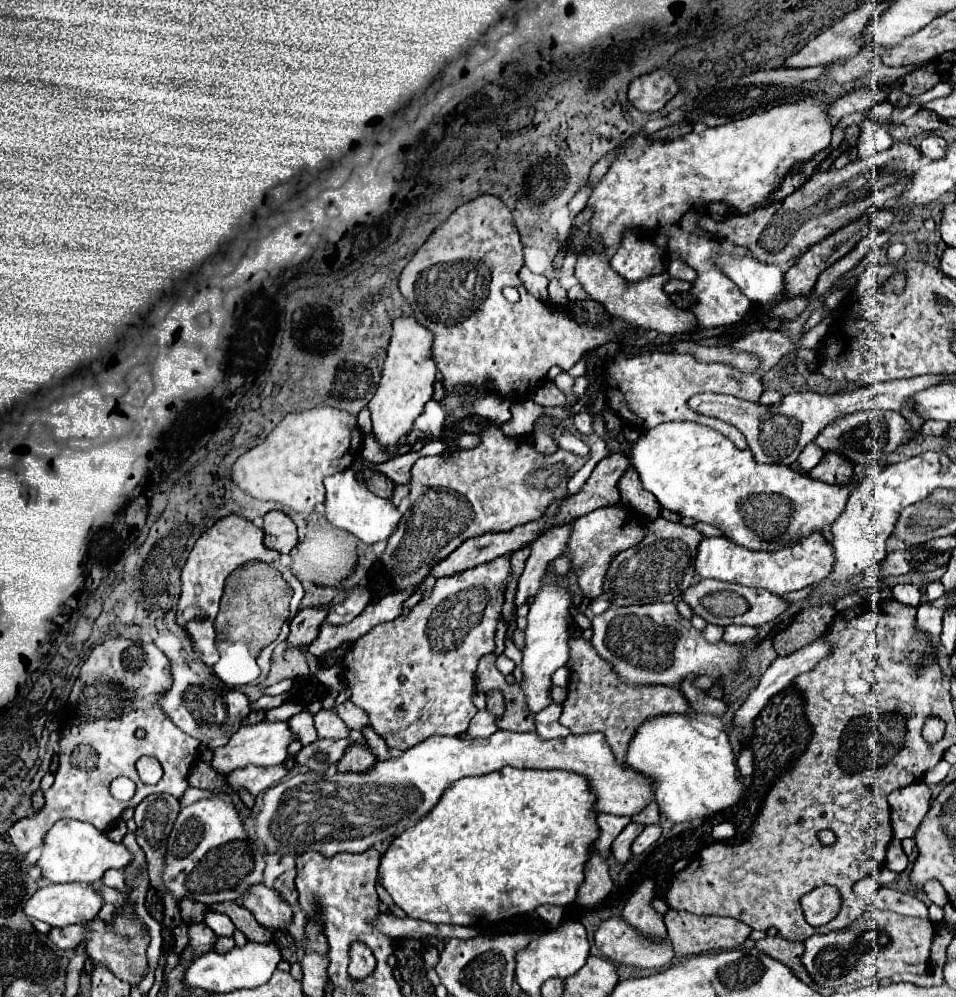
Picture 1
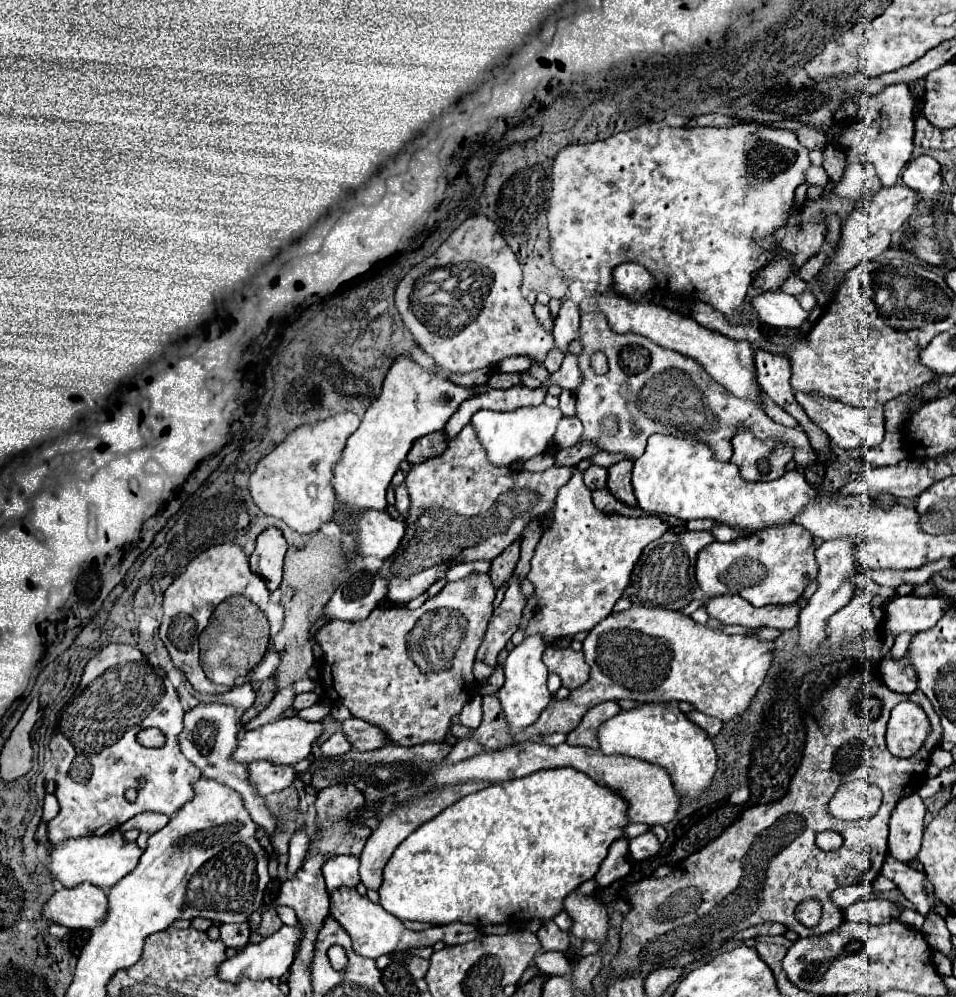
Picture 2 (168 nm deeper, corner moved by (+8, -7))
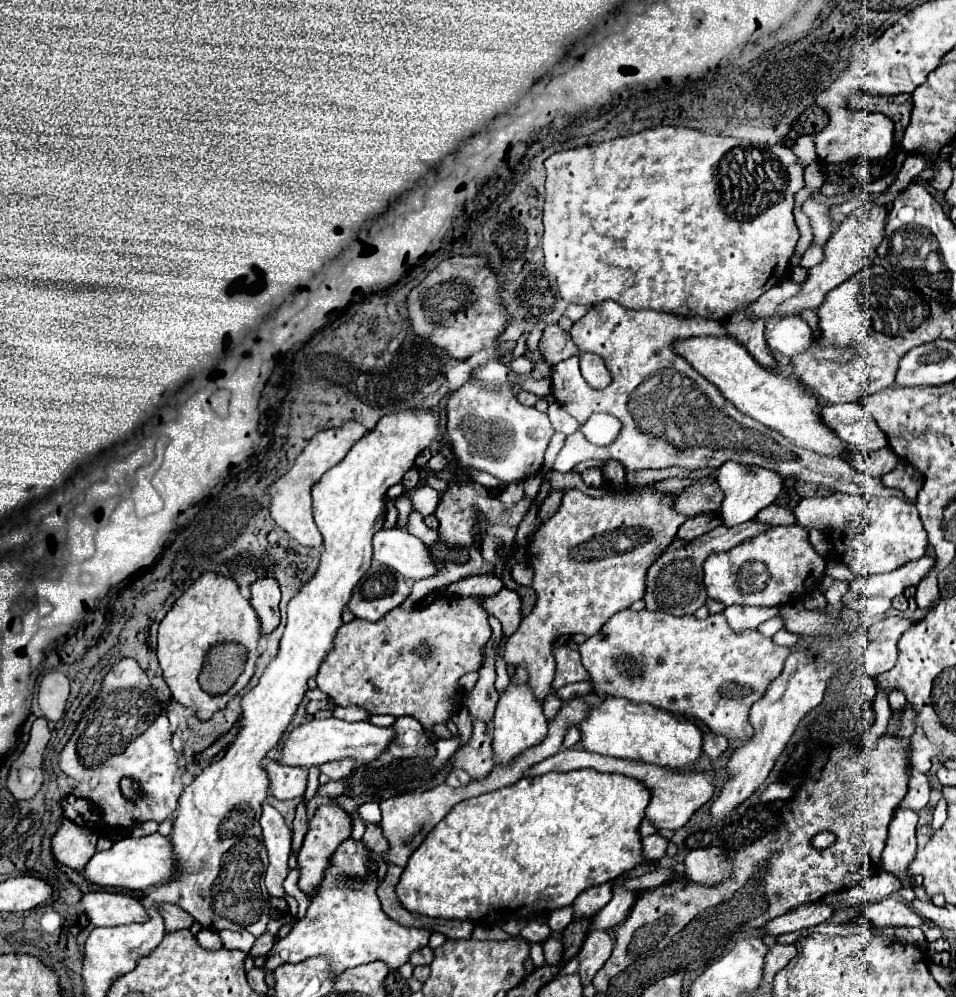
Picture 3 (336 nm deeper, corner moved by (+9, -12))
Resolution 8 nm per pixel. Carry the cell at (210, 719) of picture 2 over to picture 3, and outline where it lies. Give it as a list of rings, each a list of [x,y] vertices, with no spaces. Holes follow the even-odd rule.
[[[264,804],[262,808],[260,826],[262,826],[264,844],[266,844],[268,858],[270,858],[270,864],[264,876],[266,888],[270,896],[284,898],[286,890],[282,882],[288,876],[288,854],[290,854],[290,844],[292,844],[292,830],[286,826],[278,810],[274,810],[268,804]]]

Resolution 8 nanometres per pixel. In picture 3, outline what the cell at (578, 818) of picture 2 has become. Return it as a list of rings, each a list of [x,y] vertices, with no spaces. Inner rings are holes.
[[[576,770],[520,778],[512,786],[454,806],[410,856],[396,894],[410,912],[430,918],[484,922],[488,926],[496,926],[512,916],[536,914],[542,904],[546,906],[546,898],[548,912],[570,906],[578,894],[592,886],[612,882],[644,862],[658,864],[644,858],[638,832],[648,802],[650,790],[622,774]]]

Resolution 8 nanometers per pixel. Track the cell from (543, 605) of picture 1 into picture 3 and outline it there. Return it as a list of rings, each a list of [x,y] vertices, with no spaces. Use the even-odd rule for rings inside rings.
[[[510,682],[508,690],[498,700],[496,714],[494,714],[494,720],[492,720],[492,728],[494,728],[494,732],[492,732],[492,750],[494,750],[496,764],[508,764],[508,762],[512,762],[526,748],[532,748],[532,746],[540,744],[546,738],[546,734],[548,734],[548,722],[544,718],[542,704],[536,702],[536,698],[532,696],[528,684],[514,686]]]

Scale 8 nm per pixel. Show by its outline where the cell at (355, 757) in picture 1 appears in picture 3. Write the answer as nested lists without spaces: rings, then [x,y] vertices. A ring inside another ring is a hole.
[[[336,804],[318,808],[314,818],[308,822],[308,832],[304,836],[304,844],[298,852],[298,866],[300,866],[300,874],[302,874],[298,884],[308,896],[314,894],[314,890],[316,890],[318,882],[322,880],[322,874],[328,866],[328,860],[334,854],[334,850],[338,848],[338,844],[342,844],[346,838],[350,838],[350,826],[352,826],[352,816]]]

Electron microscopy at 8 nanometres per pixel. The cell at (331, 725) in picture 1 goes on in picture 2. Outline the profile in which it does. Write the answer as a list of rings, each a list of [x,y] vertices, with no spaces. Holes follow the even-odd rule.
[[[341,731],[333,733],[333,735],[321,745],[321,753],[327,755],[327,757],[343,755],[343,753],[347,753],[347,751],[351,751],[351,743],[347,741],[347,737],[345,737]]]

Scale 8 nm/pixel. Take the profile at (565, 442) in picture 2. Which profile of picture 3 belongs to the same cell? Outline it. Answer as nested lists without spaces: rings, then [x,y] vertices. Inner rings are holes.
[[[550,402],[548,404],[548,416],[550,416],[550,422],[552,422],[552,426],[554,426],[554,430],[556,432],[562,432],[562,434],[572,434],[572,432],[576,432],[578,430],[578,422],[560,406],[560,404],[556,404],[556,402]]]

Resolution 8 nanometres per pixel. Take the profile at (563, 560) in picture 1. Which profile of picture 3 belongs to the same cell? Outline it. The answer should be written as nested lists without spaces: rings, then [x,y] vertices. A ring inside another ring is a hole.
[[[502,588],[496,596],[492,598],[480,598],[480,604],[482,608],[496,616],[502,624],[503,637],[499,644],[500,655],[503,657],[504,644],[508,634],[512,634],[518,624],[520,624],[520,596],[514,592],[514,590],[508,590],[508,588]]]

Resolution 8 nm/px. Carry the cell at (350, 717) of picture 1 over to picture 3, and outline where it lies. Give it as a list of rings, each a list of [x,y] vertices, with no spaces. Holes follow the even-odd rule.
[[[400,716],[394,722],[398,730],[398,742],[390,746],[388,754],[394,758],[434,758],[436,748],[432,740],[426,736],[422,724],[412,716]]]

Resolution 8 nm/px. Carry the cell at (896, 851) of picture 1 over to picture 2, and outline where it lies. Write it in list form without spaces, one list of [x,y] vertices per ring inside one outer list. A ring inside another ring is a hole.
[[[887,855],[883,869],[881,869],[881,875],[891,879],[899,887],[899,891],[915,905],[915,909],[921,915],[929,913],[931,905],[929,905],[929,897],[925,893],[925,879],[927,877],[923,871],[915,871],[915,869],[907,867],[905,863],[897,861],[895,857]]]

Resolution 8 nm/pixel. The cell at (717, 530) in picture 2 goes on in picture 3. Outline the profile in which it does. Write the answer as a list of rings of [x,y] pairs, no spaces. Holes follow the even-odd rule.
[[[832,494],[828,498],[804,498],[794,508],[800,526],[812,530],[831,530],[834,550],[840,562],[852,568],[856,576],[882,574],[900,568],[902,564],[920,558],[926,552],[926,530],[920,522],[914,504],[900,498],[874,498],[874,496],[850,496]],[[838,552],[840,552],[840,554]],[[842,554],[842,555],[841,555]],[[844,560],[844,561],[843,561]]]

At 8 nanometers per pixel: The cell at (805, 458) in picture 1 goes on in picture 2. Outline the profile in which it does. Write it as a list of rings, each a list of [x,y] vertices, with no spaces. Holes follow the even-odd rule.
[[[601,313],[581,315],[579,339],[585,345],[583,353],[579,355],[583,383],[575,391],[575,399],[577,417],[585,427],[585,441],[595,441],[609,453],[623,453],[631,459],[639,459],[645,453],[645,443],[653,433],[667,433],[707,441],[715,449],[719,461],[729,461],[733,455],[731,437],[735,435],[735,427],[745,423],[755,433],[755,437],[773,437],[777,441],[791,443],[795,447],[793,461],[799,467],[809,467],[817,461],[817,453],[803,431],[783,427],[769,419],[759,403],[735,397],[711,375],[707,375],[695,359],[659,347],[641,335],[617,335],[609,329],[607,319]],[[597,351],[601,351],[609,361],[609,371],[605,375],[597,375],[591,367],[591,357]],[[709,411],[713,415],[709,415]],[[605,415],[613,415],[617,419],[619,429],[615,435],[603,431],[601,423]]]

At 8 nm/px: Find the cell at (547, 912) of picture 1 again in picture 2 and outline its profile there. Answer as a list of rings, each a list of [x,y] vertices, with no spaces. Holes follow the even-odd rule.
[[[543,921],[541,929],[537,931],[537,937],[541,941],[543,951],[567,951],[569,947],[569,935],[563,933],[555,921]]]

